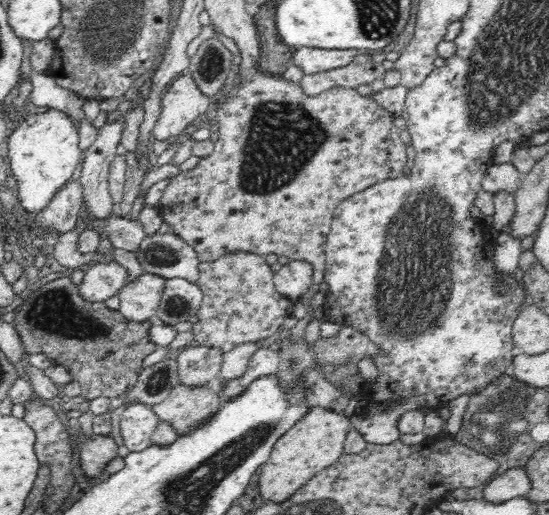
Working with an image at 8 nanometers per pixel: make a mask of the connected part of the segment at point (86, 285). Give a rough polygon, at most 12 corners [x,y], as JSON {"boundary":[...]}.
{"boundary":[[116,261],[90,264],[79,284],[91,302],[115,296],[128,272]]}

